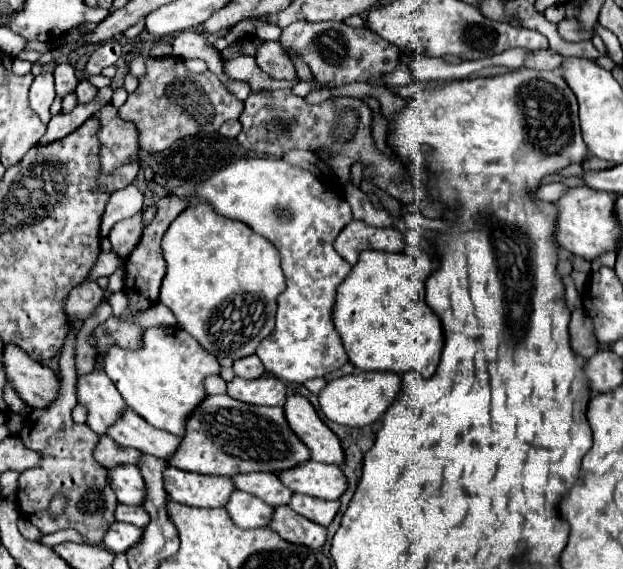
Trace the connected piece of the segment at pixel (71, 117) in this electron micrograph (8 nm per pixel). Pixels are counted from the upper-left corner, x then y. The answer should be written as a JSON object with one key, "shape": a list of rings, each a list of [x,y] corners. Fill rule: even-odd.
{"shape":[[[101,88],[99,94],[97,94],[97,98],[95,98],[93,102],[89,102],[89,104],[85,104],[85,106],[75,106],[75,110],[69,112],[69,114],[59,112],[57,116],[53,116],[53,118],[49,120],[49,124],[47,124],[47,132],[45,132],[43,138],[37,142],[37,146],[51,144],[51,142],[61,140],[61,138],[69,136],[71,132],[75,132],[85,120],[91,118],[91,114],[93,114],[97,108],[101,108],[101,104],[111,102],[111,94],[113,94],[111,88]]]}

